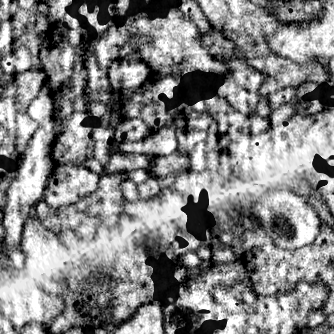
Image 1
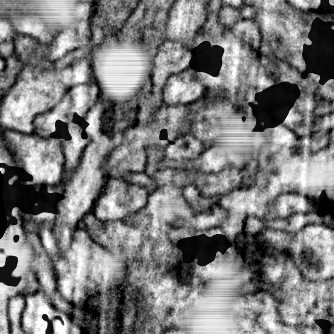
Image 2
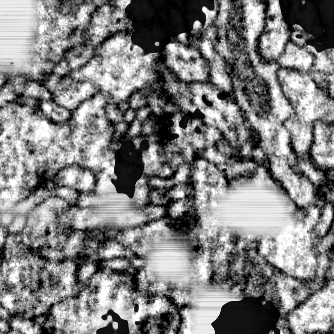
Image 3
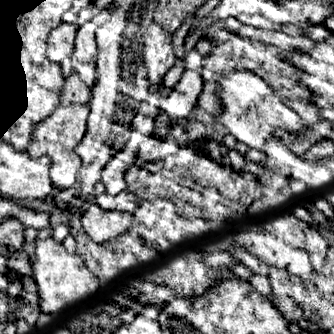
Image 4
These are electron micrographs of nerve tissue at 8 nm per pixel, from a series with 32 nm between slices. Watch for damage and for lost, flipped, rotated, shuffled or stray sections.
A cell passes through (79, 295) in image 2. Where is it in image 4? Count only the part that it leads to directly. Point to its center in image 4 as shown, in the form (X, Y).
(64, 281)

